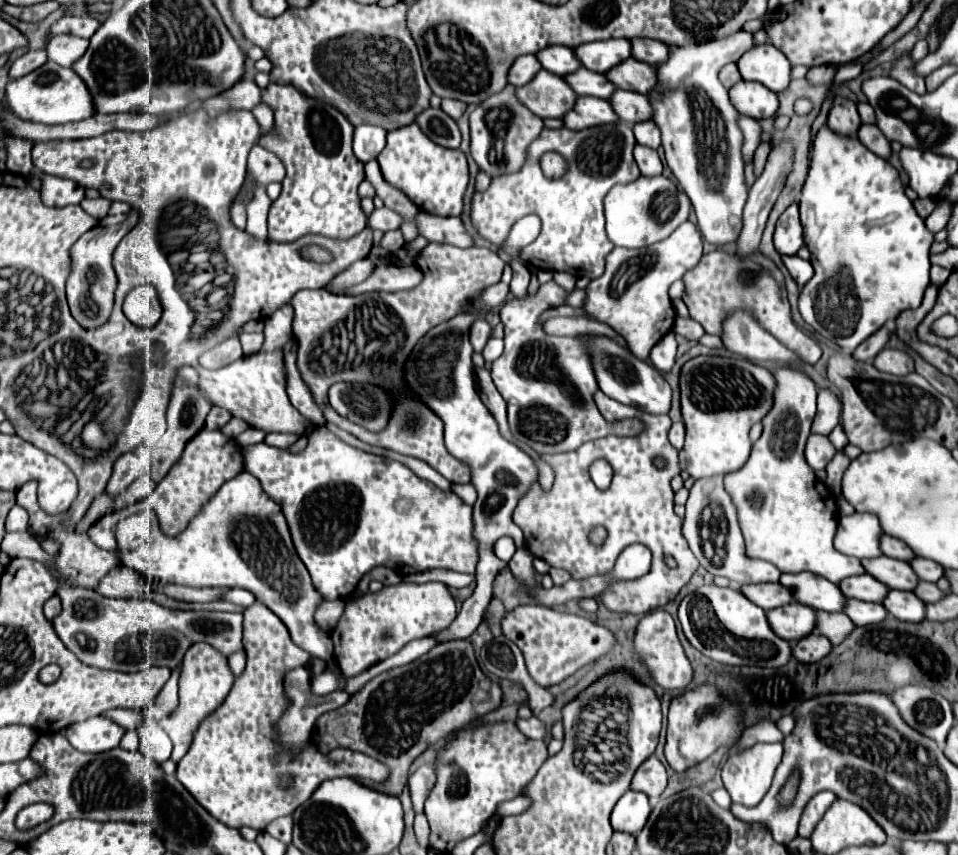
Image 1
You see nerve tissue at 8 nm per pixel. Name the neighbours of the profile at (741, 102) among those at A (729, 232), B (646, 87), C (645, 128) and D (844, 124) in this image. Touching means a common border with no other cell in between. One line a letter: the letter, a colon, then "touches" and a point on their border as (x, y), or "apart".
A: touches (731, 102)
B: apart
C: apart
D: apart

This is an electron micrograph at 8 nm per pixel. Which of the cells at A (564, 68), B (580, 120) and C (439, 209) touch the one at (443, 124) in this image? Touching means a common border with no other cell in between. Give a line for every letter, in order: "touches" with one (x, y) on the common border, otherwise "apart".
A: apart
B: apart
C: touches (431, 139)

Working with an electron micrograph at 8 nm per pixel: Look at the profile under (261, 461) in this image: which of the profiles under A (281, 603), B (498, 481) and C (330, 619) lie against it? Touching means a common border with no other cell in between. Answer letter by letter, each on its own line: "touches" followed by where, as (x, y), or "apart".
A: touches (289, 531)
B: touches (474, 538)
C: touches (334, 599)

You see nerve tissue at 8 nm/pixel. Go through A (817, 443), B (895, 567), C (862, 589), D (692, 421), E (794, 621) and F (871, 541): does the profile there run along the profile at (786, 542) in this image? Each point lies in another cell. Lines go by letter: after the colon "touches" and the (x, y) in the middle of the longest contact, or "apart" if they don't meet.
A: touches (804, 454)
B: touches (863, 566)
C: touches (851, 575)
D: touches (773, 396)
E: apart
F: touches (840, 551)

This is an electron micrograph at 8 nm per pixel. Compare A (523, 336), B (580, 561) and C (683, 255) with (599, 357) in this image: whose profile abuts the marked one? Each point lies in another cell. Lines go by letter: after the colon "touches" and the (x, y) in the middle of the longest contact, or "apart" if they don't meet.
A: touches (592, 363)
B: touches (631, 405)
C: touches (636, 355)

